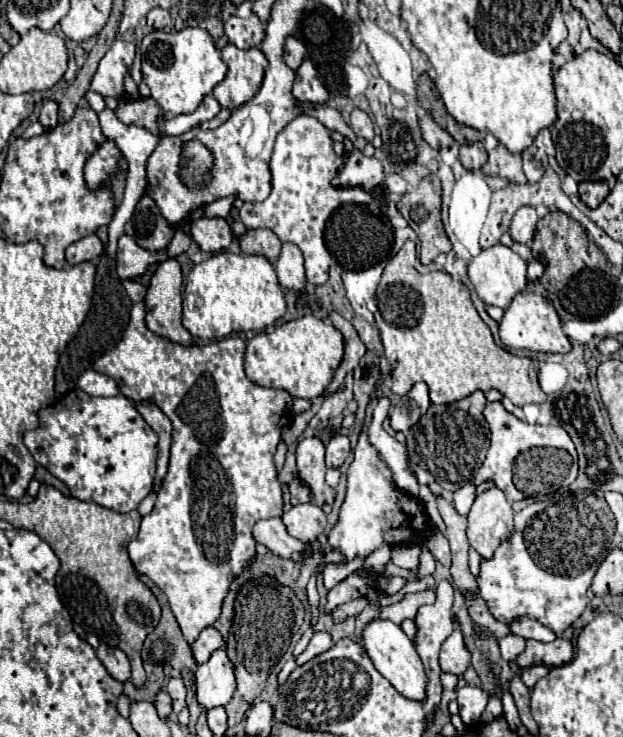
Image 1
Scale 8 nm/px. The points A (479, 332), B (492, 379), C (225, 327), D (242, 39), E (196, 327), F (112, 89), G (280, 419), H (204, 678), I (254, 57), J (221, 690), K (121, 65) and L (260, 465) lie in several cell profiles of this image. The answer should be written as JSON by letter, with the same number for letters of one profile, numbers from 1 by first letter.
{"A":1,"B":1,"C":2,"D":3,"E":2,"F":4,"G":5,"H":6,"I":7,"J":6,"K":4,"L":5}

